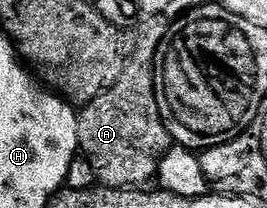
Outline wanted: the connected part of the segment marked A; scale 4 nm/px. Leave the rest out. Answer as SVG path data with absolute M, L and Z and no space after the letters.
M143 16L136 29L134 50L128 59L128 67L124 67L124 75L116 79L116 83L104 91L87 105L81 106L78 113L78 144L83 157L88 157L96 171L99 182L108 189L145 189L155 184L159 176L161 161L172 148L172 138L162 122L160 107L156 99L156 59L158 48L168 35L172 24L169 16Z

